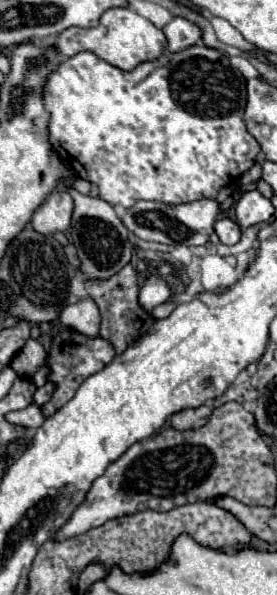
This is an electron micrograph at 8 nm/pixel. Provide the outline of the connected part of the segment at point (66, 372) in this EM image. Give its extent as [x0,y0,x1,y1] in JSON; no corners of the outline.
[41,330,115,418]

